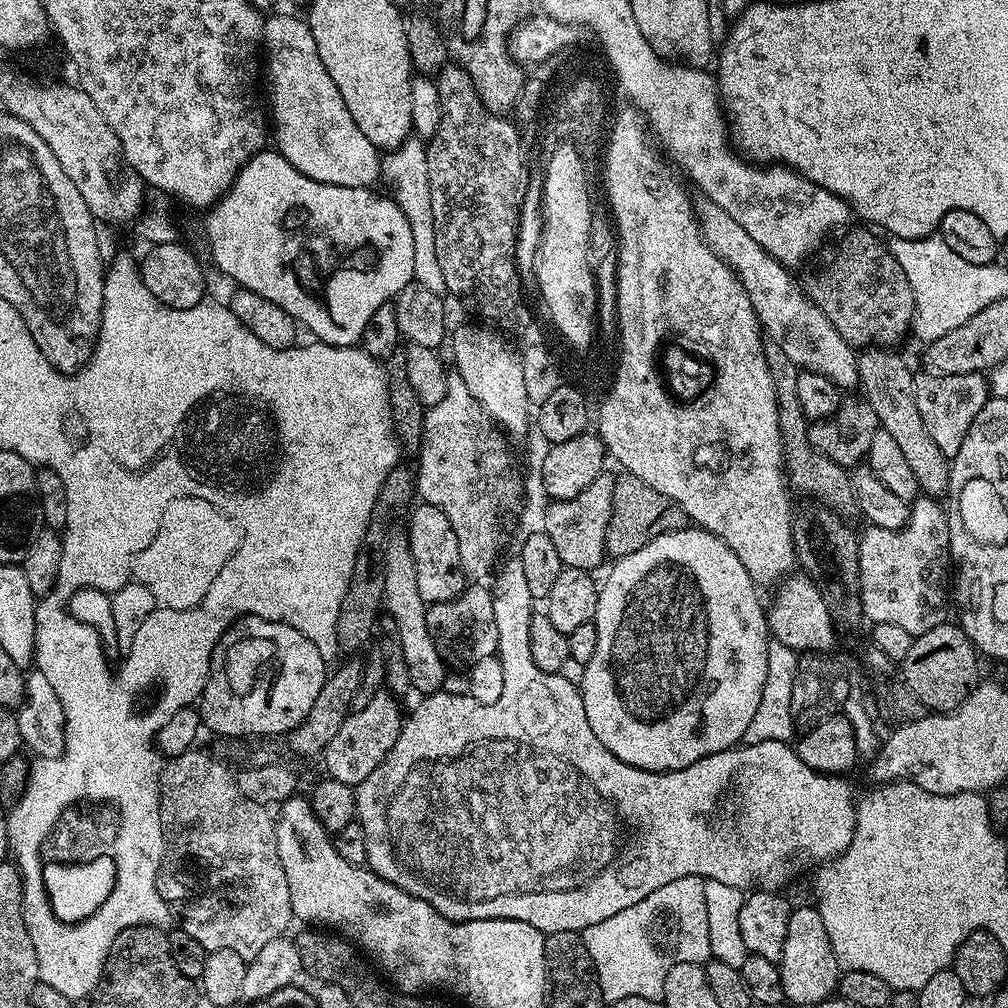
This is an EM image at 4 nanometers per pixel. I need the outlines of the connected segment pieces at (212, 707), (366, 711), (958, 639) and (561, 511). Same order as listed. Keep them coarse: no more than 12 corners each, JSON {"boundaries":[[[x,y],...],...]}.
{"boundaries":[[[283,620],[224,633],[198,701],[220,738],[290,734],[326,662]],[[382,690],[324,747],[331,779],[361,784],[398,742],[402,712]],[[959,623],[913,639],[903,683],[936,714],[981,679]],[[601,472],[575,498],[554,500],[542,531],[561,565],[606,560],[614,482]]]}

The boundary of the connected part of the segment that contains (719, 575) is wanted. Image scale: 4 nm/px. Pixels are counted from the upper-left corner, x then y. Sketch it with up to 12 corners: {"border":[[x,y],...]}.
{"border":[[685,526],[615,561],[578,680],[647,772],[735,748],[770,633]]}

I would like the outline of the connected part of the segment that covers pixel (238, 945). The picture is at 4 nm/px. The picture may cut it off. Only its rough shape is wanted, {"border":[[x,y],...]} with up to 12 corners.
{"border":[[200,751],[160,775],[162,884],[205,952],[294,920],[276,822]]}

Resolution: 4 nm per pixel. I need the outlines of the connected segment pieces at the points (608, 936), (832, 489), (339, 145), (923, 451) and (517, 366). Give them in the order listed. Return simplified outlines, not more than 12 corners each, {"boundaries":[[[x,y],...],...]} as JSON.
{"boundaries":[[[699,876],[584,928],[607,1003],[711,959]],[[764,345],[776,391],[784,470],[793,489],[843,509],[849,469],[815,448],[798,402],[797,368]],[[269,15],[275,151],[320,184],[382,163],[326,74],[307,19]],[[869,346],[856,373],[881,429],[921,493],[943,497],[950,460],[922,422],[916,376],[891,347]],[[479,323],[451,329],[455,375],[509,437],[530,428],[520,352]]]}

